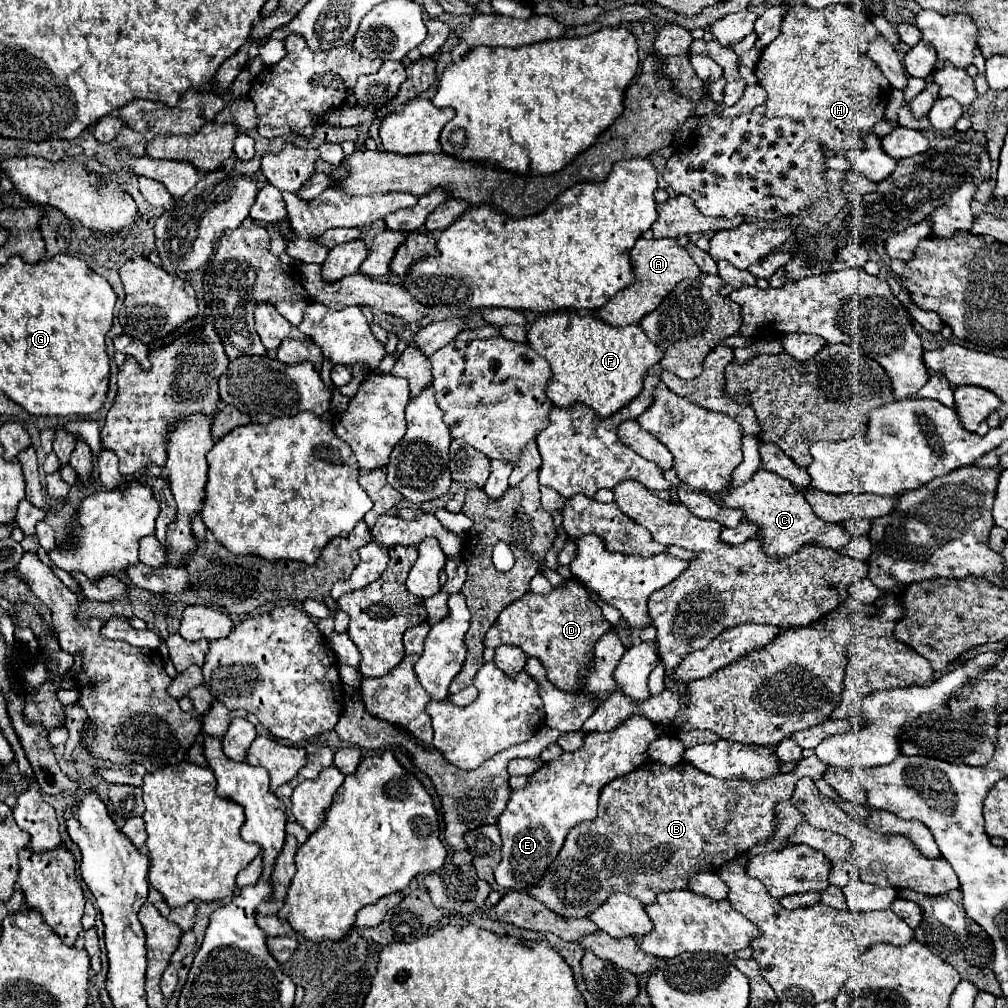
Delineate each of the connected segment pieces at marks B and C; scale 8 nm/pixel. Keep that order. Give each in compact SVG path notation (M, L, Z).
M812 755L802 759L800 765L790 773L778 773L776 777L768 777L752 785L750 781L712 779L686 761L680 761L672 767L648 761L648 765L618 777L602 789L598 817L590 823L576 825L568 833L562 851L544 871L542 879L534 887L526 889L526 893L562 917L588 917L612 893L626 893L644 905L650 905L662 891L686 889L688 877L692 873L716 873L724 861L738 857L754 845L770 839L776 831L776 805L780 801L792 799L796 781L800 777L810 777L816 781L824 769L826 767L822 761Z
M758 469L748 483L734 487L726 491L720 497L722 507L732 507L732 509L742 509L744 517L742 521L754 523L758 527L758 537L762 539L762 551L768 555L772 561L780 561L796 553L804 545L816 545L816 547L830 547L830 549L840 549L840 545L846 545L850 541L850 535L842 525L822 521L816 517L804 495L788 483L784 477L778 477L776 473L770 473L766 469Z

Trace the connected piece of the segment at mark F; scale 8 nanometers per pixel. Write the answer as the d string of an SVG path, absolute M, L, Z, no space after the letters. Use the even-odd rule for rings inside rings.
M578 311L540 315L528 329L528 345L552 367L554 377L548 383L548 399L562 409L576 403L588 405L600 419L614 415L638 397L646 371L662 359L662 349L648 341L638 325L612 327Z

